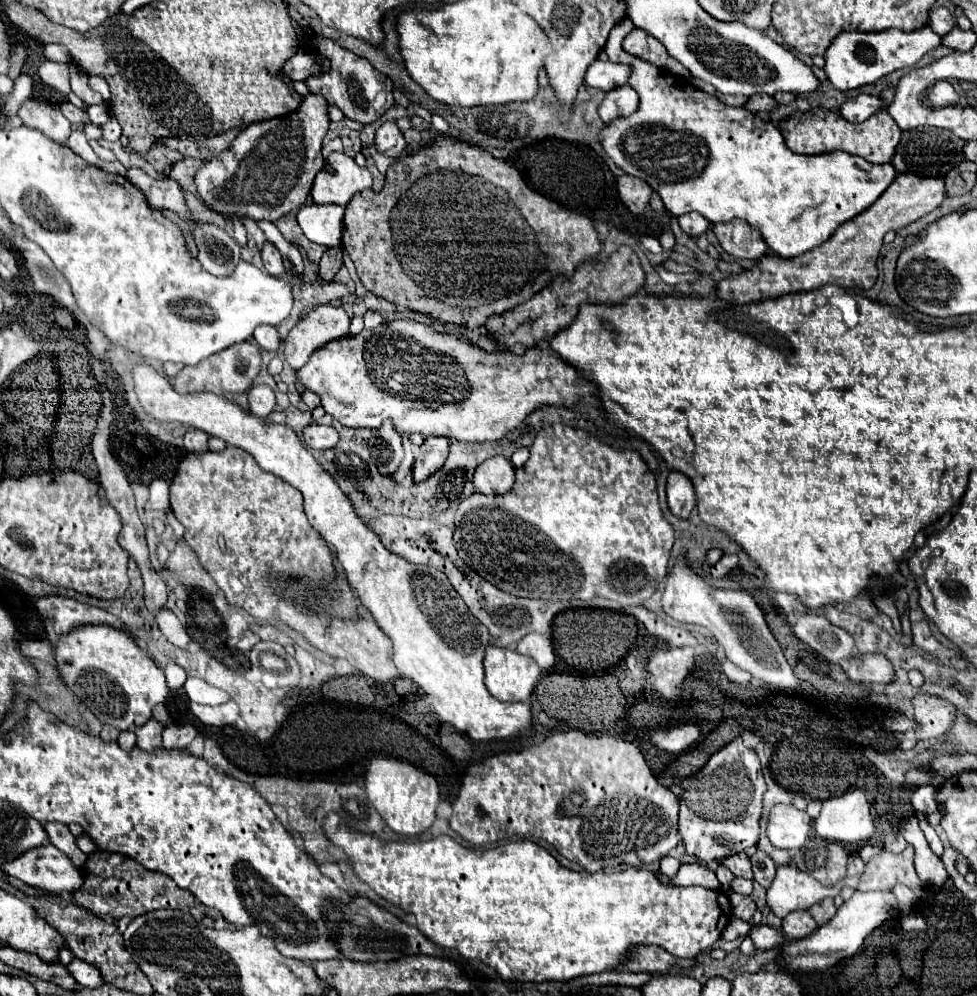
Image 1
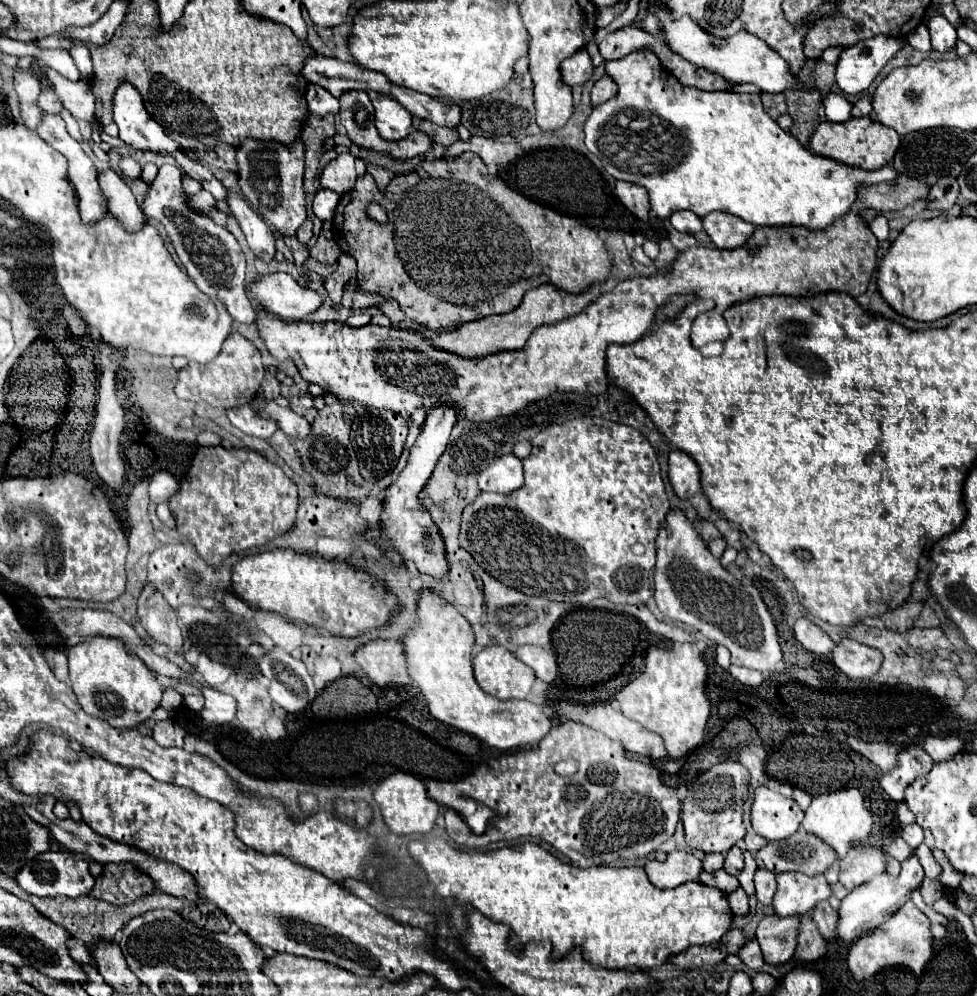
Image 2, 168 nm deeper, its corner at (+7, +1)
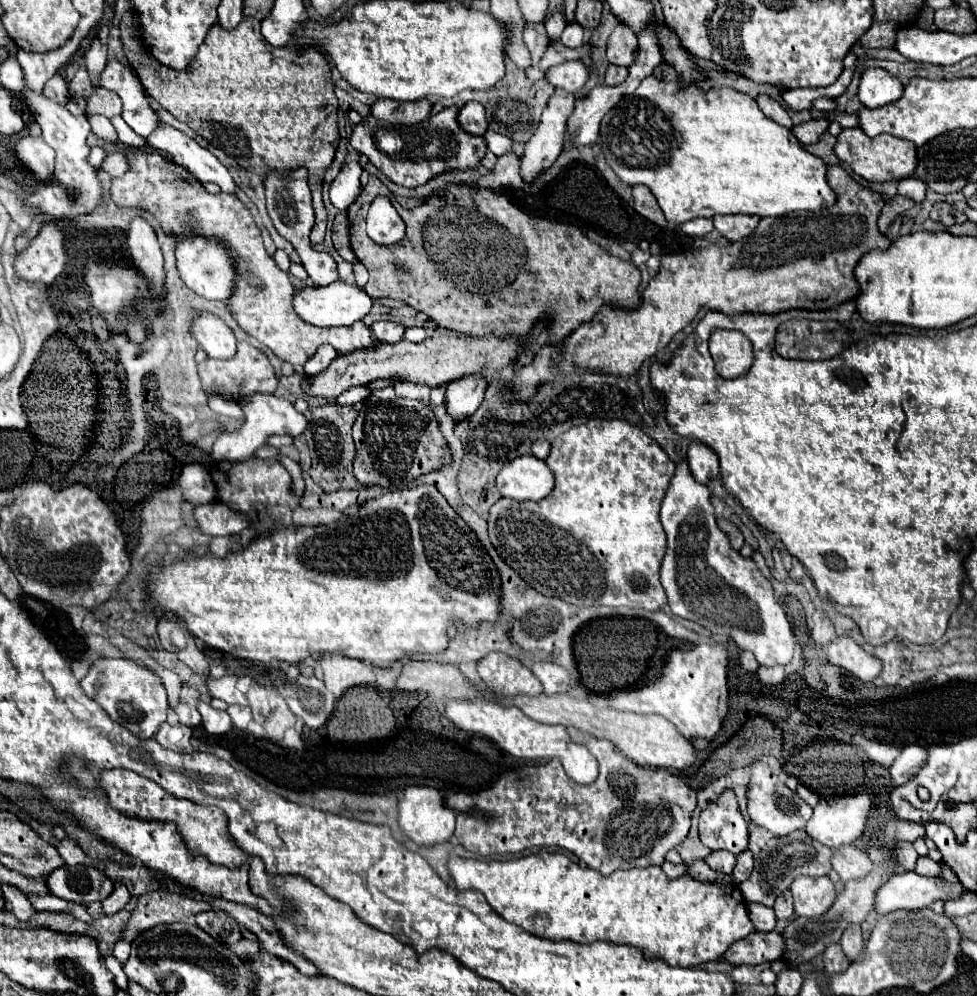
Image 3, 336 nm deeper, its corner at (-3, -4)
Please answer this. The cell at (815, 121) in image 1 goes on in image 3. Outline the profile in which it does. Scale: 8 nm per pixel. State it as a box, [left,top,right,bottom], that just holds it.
[834,127,916,181]

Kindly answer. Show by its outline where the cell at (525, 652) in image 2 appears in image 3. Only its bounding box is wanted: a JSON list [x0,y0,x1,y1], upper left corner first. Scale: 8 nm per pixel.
[532,661,570,695]

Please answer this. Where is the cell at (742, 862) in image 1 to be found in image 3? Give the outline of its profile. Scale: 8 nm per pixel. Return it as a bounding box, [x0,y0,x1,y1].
[732,849,752,883]

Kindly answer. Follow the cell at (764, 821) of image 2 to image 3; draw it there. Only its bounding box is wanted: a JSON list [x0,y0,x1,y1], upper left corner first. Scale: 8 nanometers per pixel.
[748,763,812,837]

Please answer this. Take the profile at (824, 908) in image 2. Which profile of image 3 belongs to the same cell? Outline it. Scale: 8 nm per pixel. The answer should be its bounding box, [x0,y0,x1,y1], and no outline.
[840,925,864,961]

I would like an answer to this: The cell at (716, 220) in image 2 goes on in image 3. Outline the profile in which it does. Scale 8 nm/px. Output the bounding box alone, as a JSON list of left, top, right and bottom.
[712,215,758,243]

